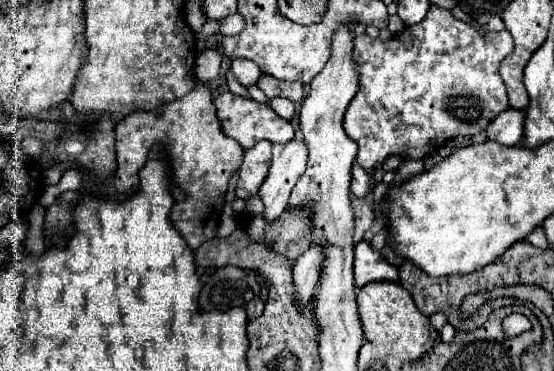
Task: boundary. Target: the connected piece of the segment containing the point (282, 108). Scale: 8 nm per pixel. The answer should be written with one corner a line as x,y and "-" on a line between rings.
271,98
271,102
269,102
269,106
281,116
281,118
285,118
285,120
291,120
293,118
293,114
295,114
295,104
291,102
291,100
287,100
287,98

